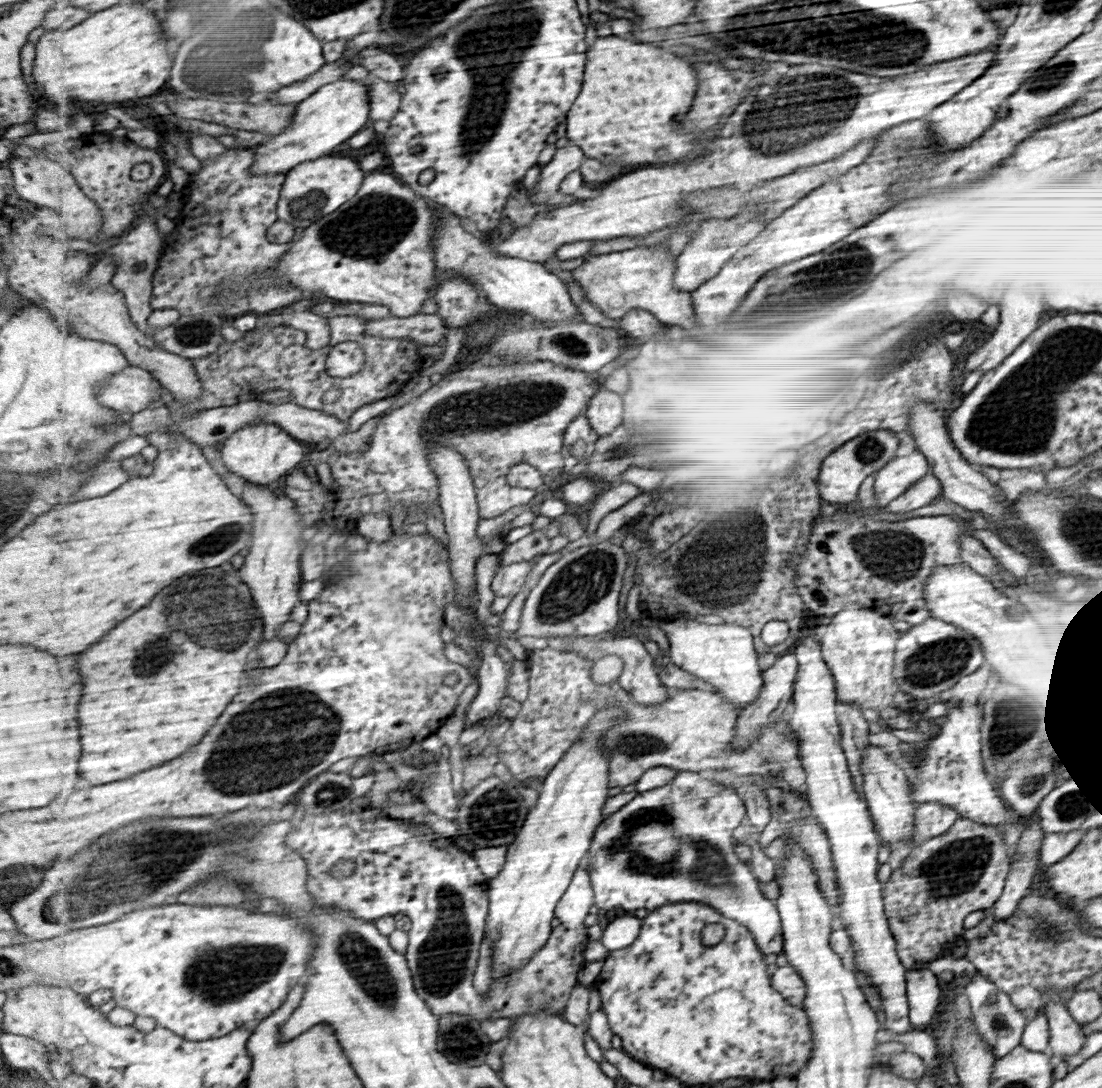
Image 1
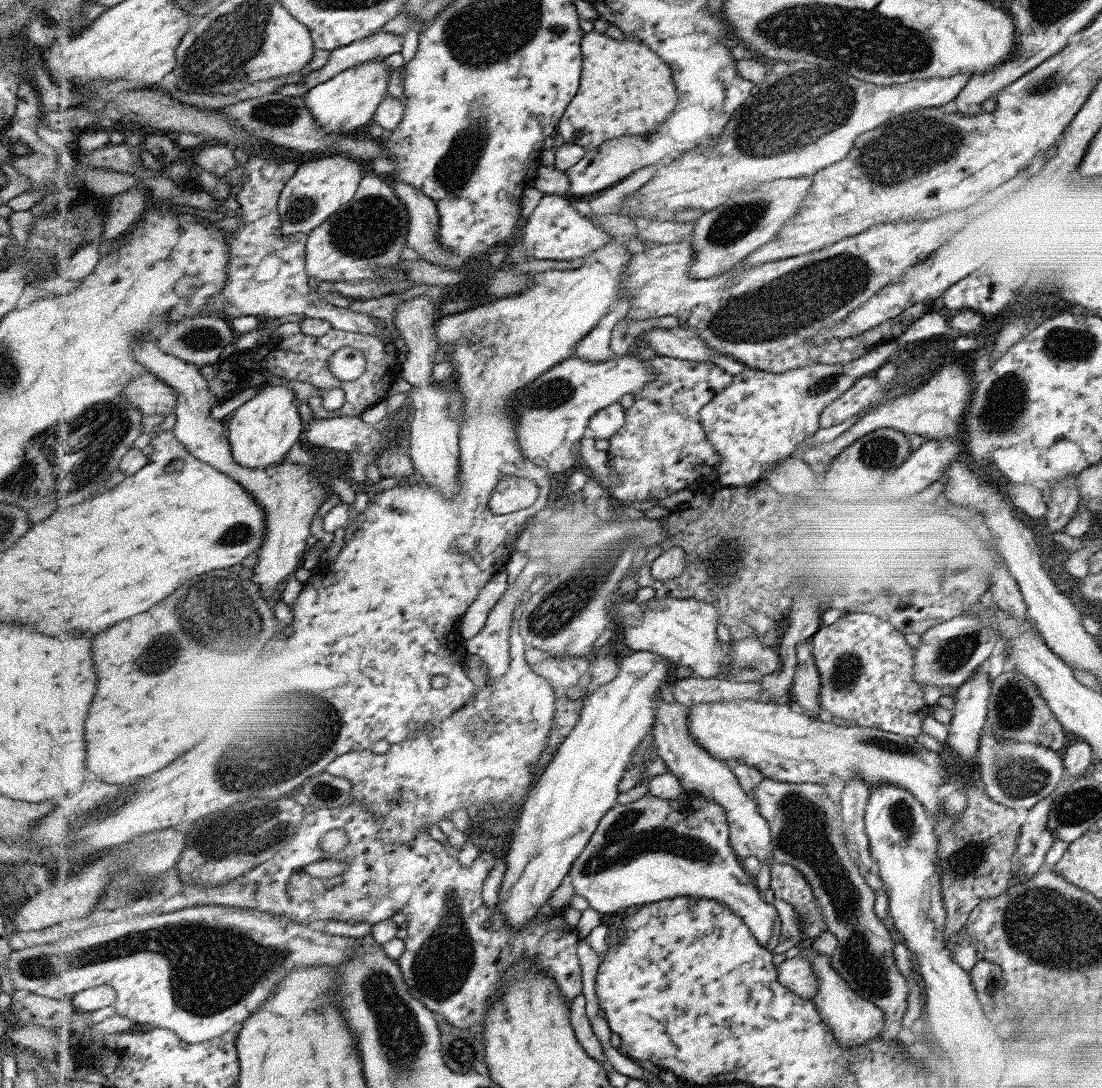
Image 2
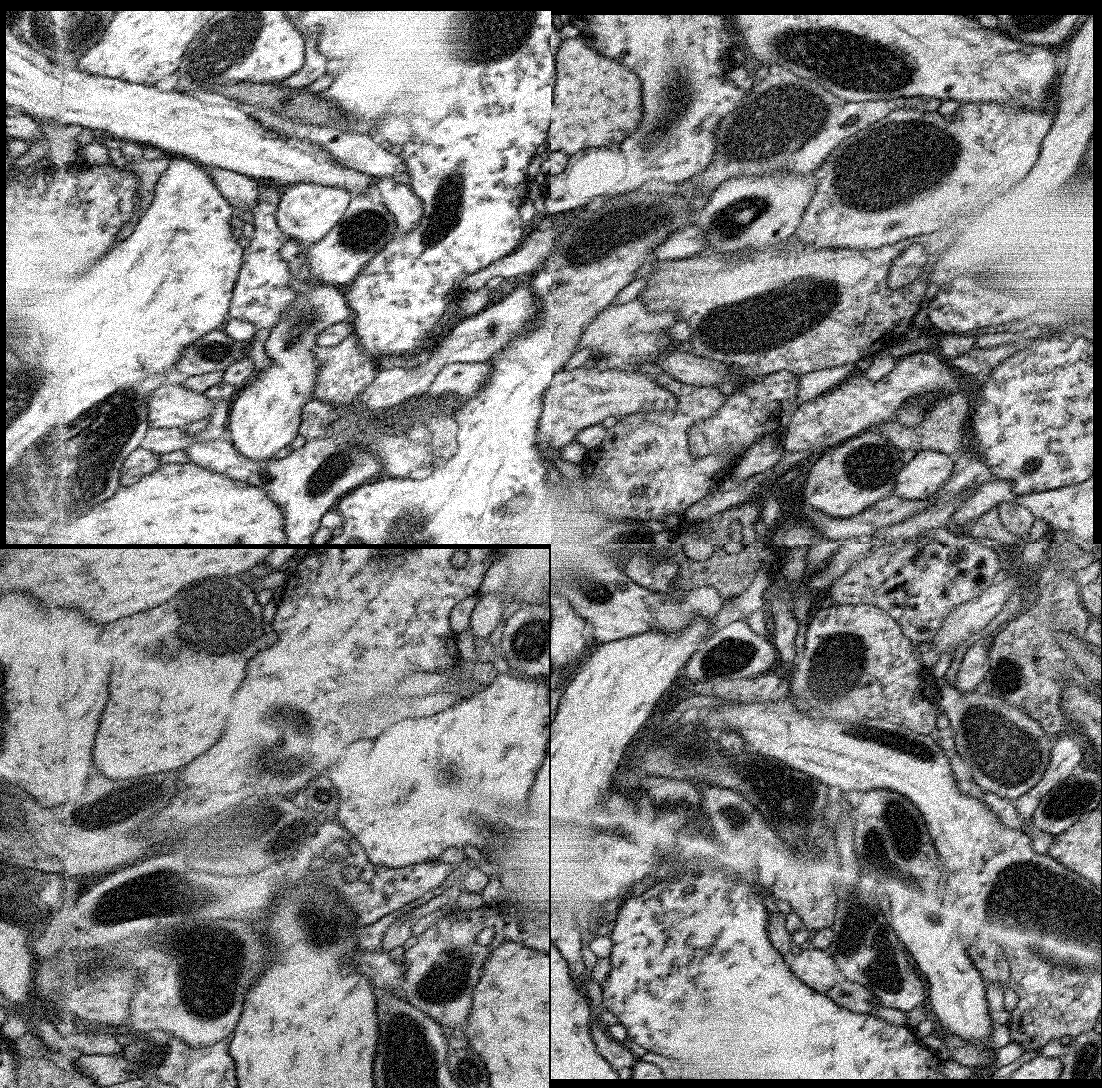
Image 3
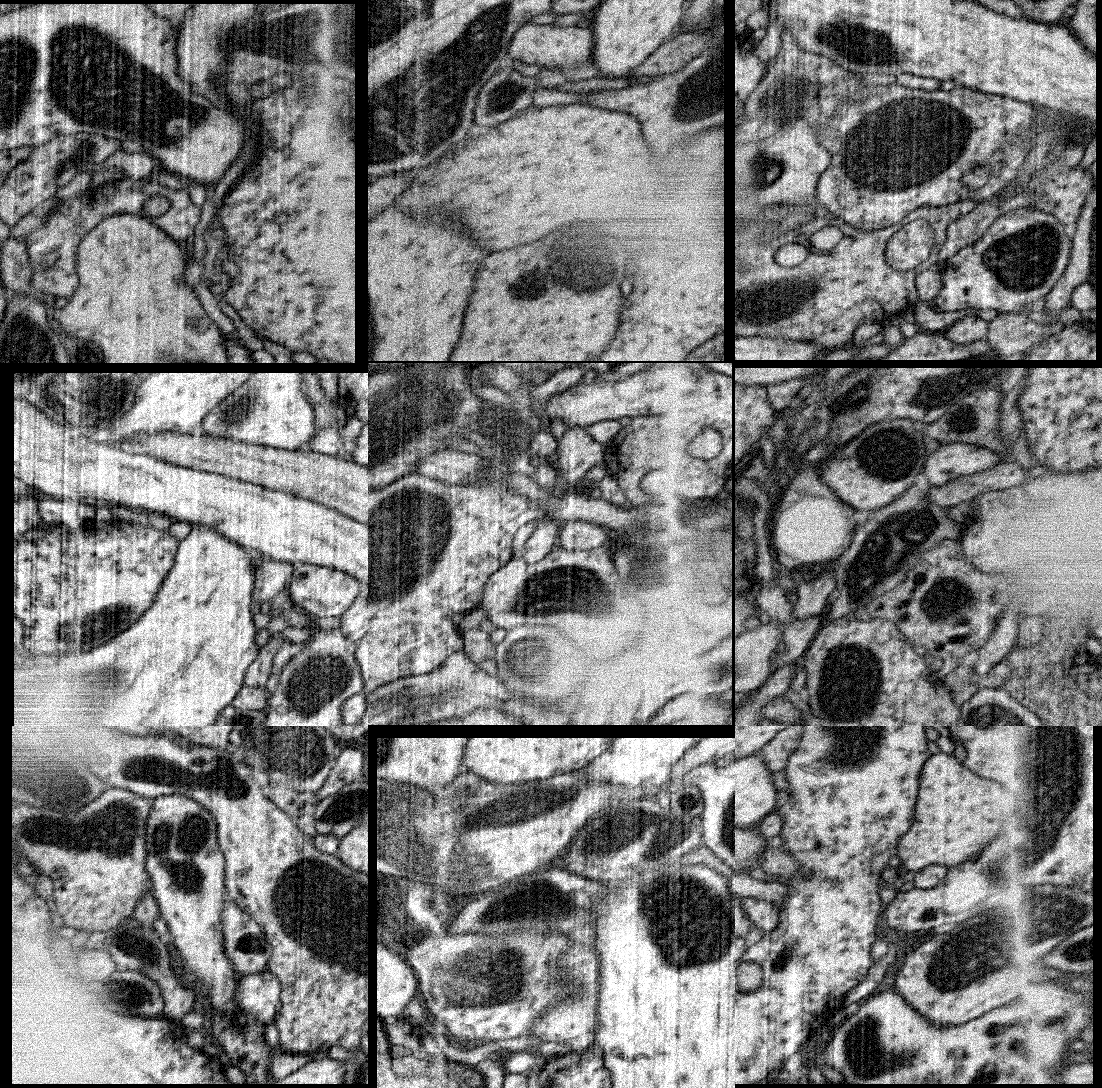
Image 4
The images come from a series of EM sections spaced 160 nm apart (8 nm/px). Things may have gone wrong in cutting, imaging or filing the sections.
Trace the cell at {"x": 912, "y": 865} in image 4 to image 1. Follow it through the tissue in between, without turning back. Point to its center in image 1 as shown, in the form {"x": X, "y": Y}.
{"x": 635, "y": 95}

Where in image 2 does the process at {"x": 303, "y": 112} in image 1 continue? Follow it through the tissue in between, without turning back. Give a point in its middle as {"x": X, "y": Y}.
{"x": 345, "y": 104}

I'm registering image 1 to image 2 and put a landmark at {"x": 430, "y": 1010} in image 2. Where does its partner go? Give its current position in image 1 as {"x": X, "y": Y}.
{"x": 430, "y": 1010}

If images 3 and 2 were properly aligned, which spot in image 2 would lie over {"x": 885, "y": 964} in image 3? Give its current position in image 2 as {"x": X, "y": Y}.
{"x": 880, "y": 971}

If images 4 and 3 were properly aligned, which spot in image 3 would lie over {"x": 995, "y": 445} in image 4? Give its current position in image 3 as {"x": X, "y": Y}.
{"x": 979, "y": 459}

